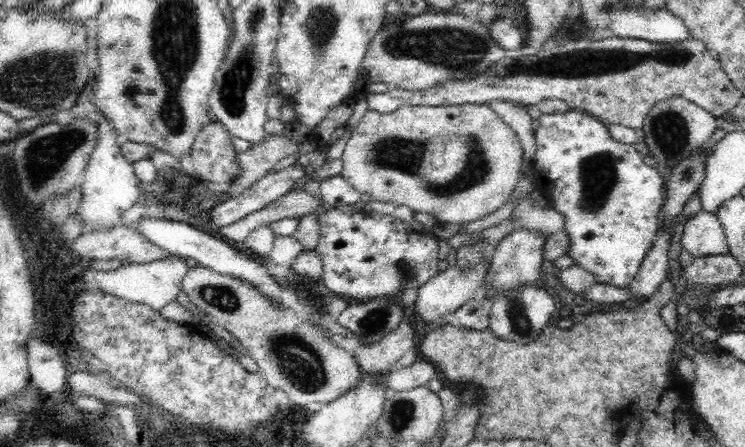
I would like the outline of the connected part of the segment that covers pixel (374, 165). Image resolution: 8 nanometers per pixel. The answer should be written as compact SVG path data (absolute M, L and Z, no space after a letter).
M461 104L454 106L401 106L392 112L392 114L382 114L375 110L366 111L364 116L356 124L352 131L352 137L349 139L341 159L344 161L342 176L354 189L361 194L370 194L372 200L383 202L384 204L394 204L396 206L405 206L412 212L424 212L430 214L438 226L462 226L463 224L474 222L479 218L491 215L493 212L500 210L512 192L518 186L520 172L523 172L522 149L519 138L515 131L504 122L504 119L496 113L488 104Z

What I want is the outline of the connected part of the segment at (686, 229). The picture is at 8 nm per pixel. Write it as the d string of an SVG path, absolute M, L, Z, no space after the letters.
M704 209L683 222L680 246L695 258L718 256L728 252L722 223L717 215Z

